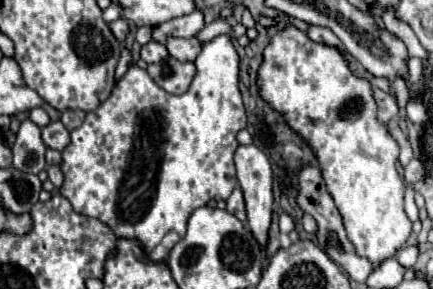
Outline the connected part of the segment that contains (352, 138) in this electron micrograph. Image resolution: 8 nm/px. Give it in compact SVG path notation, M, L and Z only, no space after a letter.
M294 26L272 38L258 76L260 96L282 112L286 122L314 148L356 254L374 266L394 258L406 244L412 222L404 212L404 184L396 172L400 148L376 118L372 86L352 76L336 48L312 42Z

